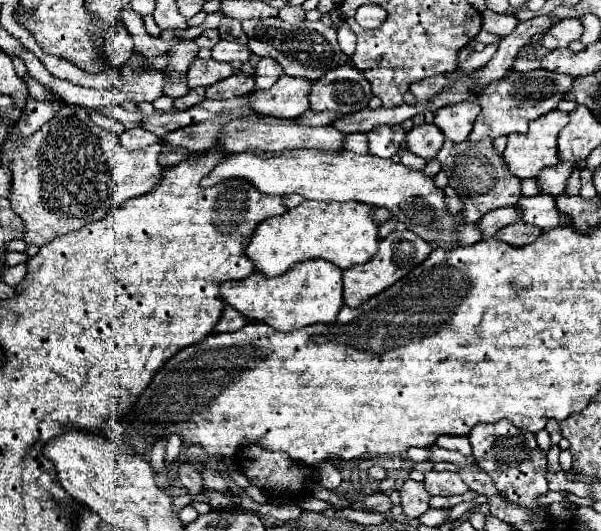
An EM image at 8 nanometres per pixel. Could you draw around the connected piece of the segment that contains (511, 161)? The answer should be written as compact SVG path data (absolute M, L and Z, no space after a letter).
M549 111L547 115L541 115L533 123L529 123L527 135L509 135L507 149L503 151L505 167L509 169L511 175L517 179L531 179L537 177L537 171L543 167L553 167L559 163L557 159L557 135L559 131L569 123L569 113L563 111Z

